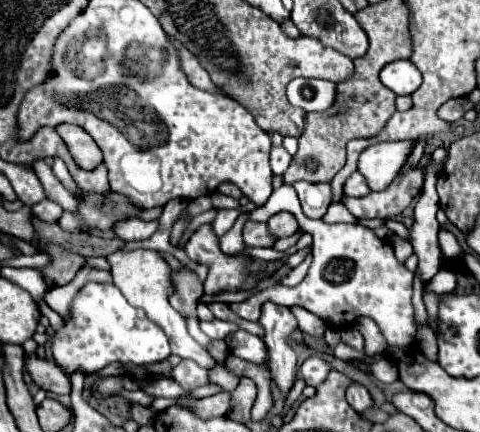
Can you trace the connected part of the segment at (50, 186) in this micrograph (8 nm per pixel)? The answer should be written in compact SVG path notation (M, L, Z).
M36 163L34 165L34 173L38 175L38 179L40 179L42 187L44 187L46 199L58 203L68 213L76 213L78 211L78 201L62 187L62 183L54 177L52 169L46 163Z

